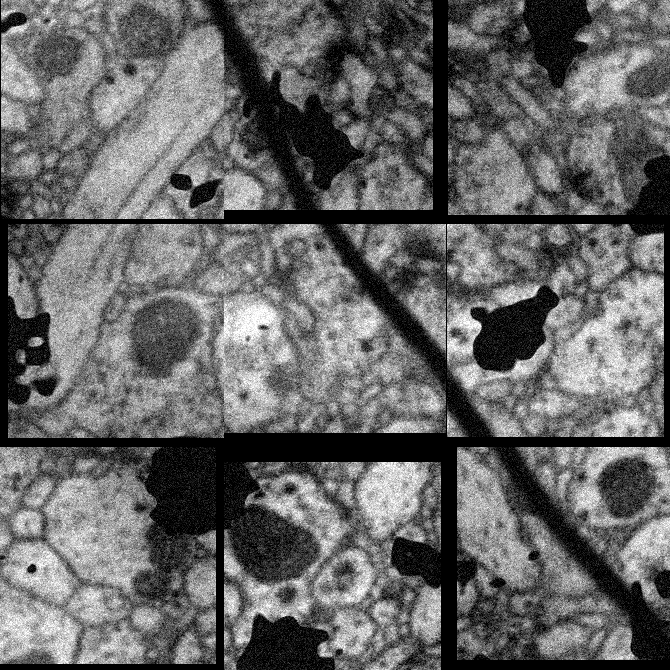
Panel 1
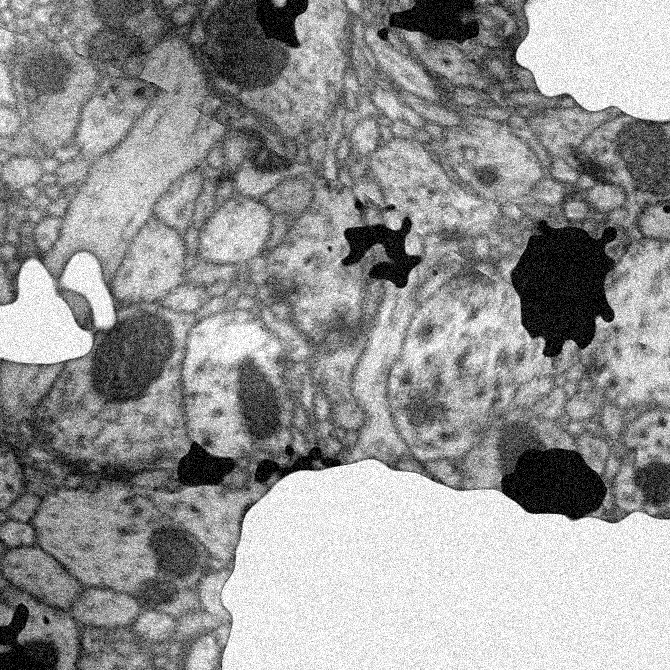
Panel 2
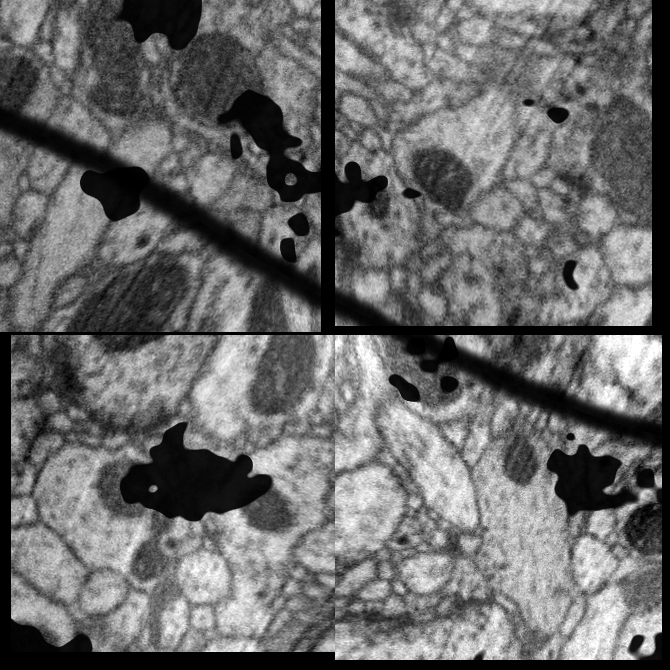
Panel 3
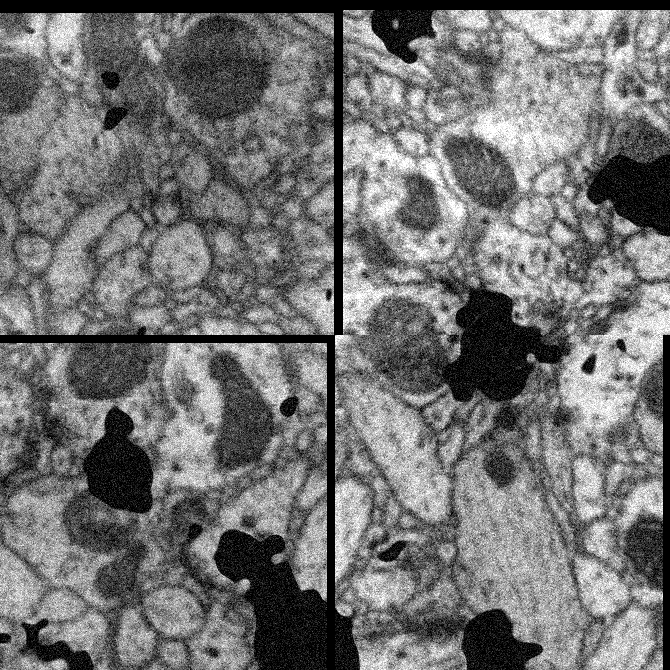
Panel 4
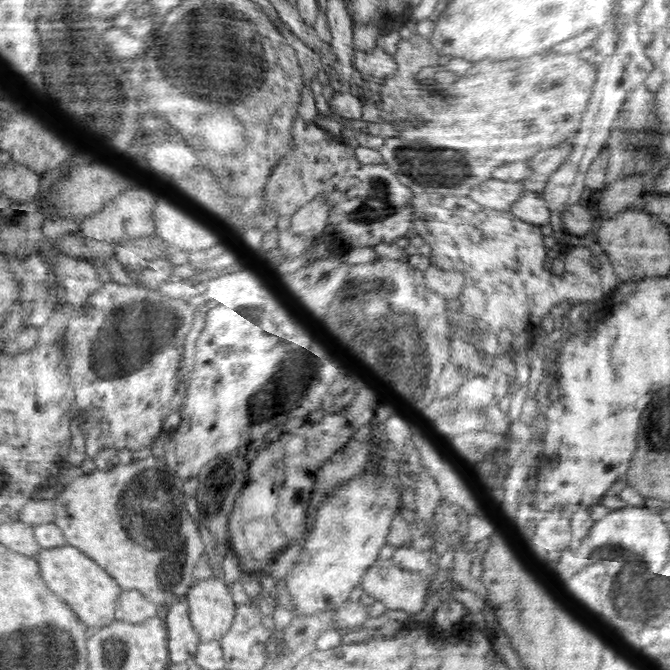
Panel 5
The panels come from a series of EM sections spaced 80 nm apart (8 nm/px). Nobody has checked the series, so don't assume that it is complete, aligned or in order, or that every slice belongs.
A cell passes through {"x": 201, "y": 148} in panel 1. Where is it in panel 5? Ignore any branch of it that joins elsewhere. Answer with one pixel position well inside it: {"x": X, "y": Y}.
{"x": 85, "y": 192}

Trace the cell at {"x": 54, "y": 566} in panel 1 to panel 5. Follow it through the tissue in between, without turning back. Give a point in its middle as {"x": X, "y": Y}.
{"x": 75, "y": 577}

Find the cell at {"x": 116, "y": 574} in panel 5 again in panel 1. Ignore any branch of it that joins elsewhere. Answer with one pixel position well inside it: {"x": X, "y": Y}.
{"x": 110, "y": 526}

